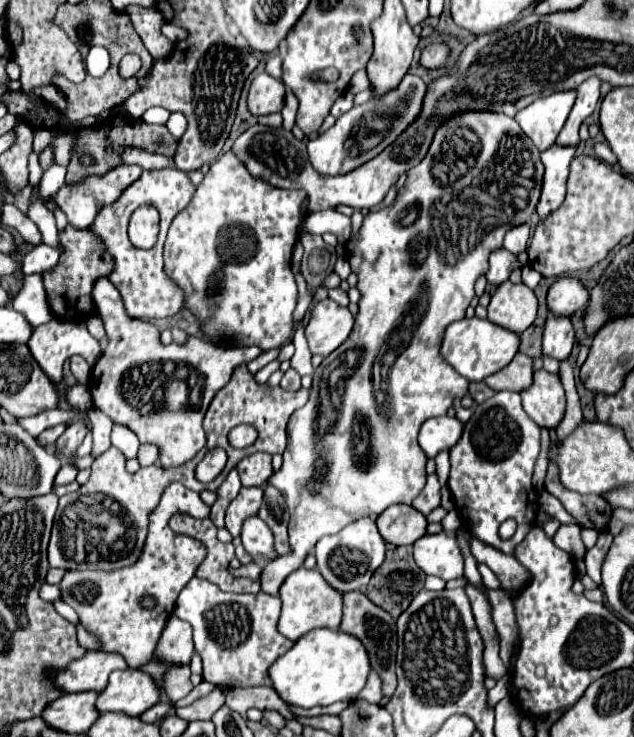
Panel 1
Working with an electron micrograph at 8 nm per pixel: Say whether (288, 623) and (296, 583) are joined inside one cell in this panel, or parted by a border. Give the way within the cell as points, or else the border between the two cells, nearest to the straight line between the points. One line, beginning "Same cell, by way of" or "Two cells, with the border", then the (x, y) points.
Same cell, by way of (296, 612)

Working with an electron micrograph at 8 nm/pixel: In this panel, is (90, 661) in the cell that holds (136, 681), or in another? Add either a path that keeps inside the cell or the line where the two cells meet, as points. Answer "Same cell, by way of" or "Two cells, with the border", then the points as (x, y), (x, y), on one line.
Two cells, with the border (98, 693), (101, 690), (105, 689), (109, 676), (115, 670), (126, 670), (128, 667)

